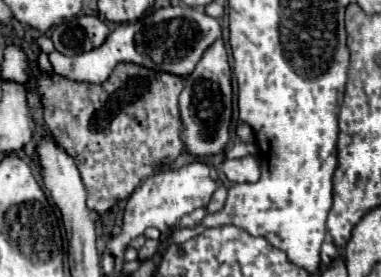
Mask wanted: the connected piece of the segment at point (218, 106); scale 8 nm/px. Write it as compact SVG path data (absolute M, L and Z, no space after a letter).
M218 37L210 49L202 55L196 69L188 75L186 85L180 93L180 117L184 125L182 141L186 151L194 157L206 157L222 153L230 139L230 119L232 119L232 85L230 85L230 65L224 41Z

